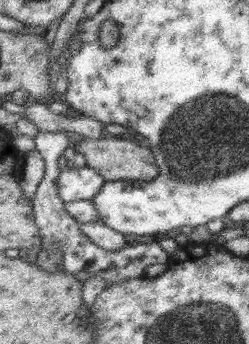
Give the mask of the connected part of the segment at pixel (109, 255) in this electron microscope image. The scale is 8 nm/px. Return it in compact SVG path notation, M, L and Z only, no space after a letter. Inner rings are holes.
M39 131L34 138L35 148L42 154L46 162L45 178L41 181L34 198L33 208L36 212L36 221L40 226L40 233L44 240L45 250L61 250L64 254L64 268L67 272L76 274L81 270L91 275L97 275L107 283L123 282L130 278L139 278L145 275L147 266L151 264L167 264L169 255L159 244L130 244L121 250L105 250L95 244L81 229L78 220L75 220L65 208L65 201L58 191L58 179L61 173L59 158L69 148L69 136L65 132Z

